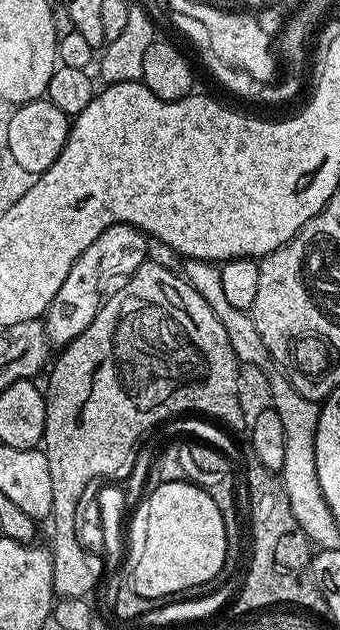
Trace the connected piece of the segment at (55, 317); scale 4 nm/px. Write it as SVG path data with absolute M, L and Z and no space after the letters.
M113 223L90 243L73 262L71 272L44 315L45 331L54 347L64 348L71 340L75 340L75 336L79 336L79 332L83 332L83 328L87 328L102 304L101 286L114 285L137 271L146 261L147 244L149 242L144 233L129 223Z

